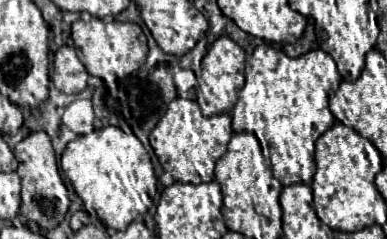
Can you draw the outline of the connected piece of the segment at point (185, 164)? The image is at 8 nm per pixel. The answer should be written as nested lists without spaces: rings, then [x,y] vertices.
[[[176,98],[170,102],[166,114],[150,132],[150,146],[158,156],[162,168],[172,174],[176,182],[202,184],[214,180],[214,164],[226,152],[228,140],[232,136],[232,118],[228,114],[202,116],[200,106],[194,100]]]

